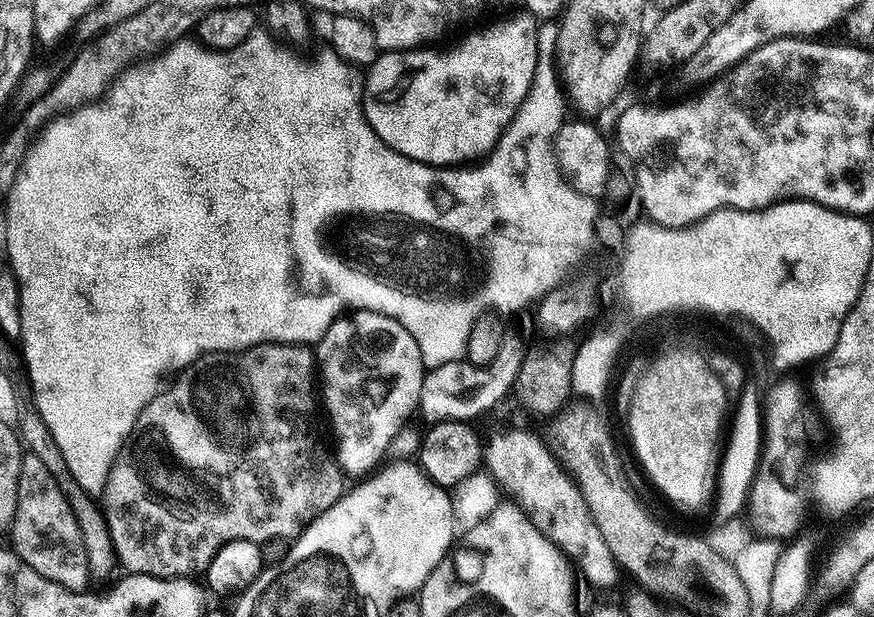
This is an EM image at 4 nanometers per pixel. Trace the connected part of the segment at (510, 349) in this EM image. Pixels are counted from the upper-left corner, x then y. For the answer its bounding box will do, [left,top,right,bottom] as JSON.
[419,330,525,426]

